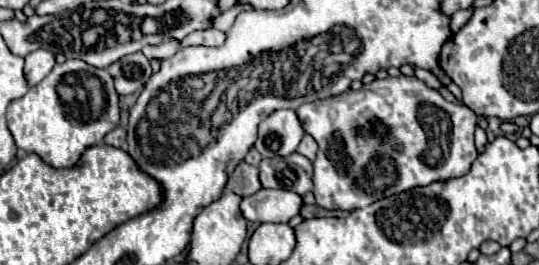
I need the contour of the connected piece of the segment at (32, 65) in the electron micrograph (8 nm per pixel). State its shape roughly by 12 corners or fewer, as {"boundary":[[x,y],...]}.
{"boundary":[[41,49],[25,57],[25,77],[37,85],[47,77],[55,57],[41,57]]}

